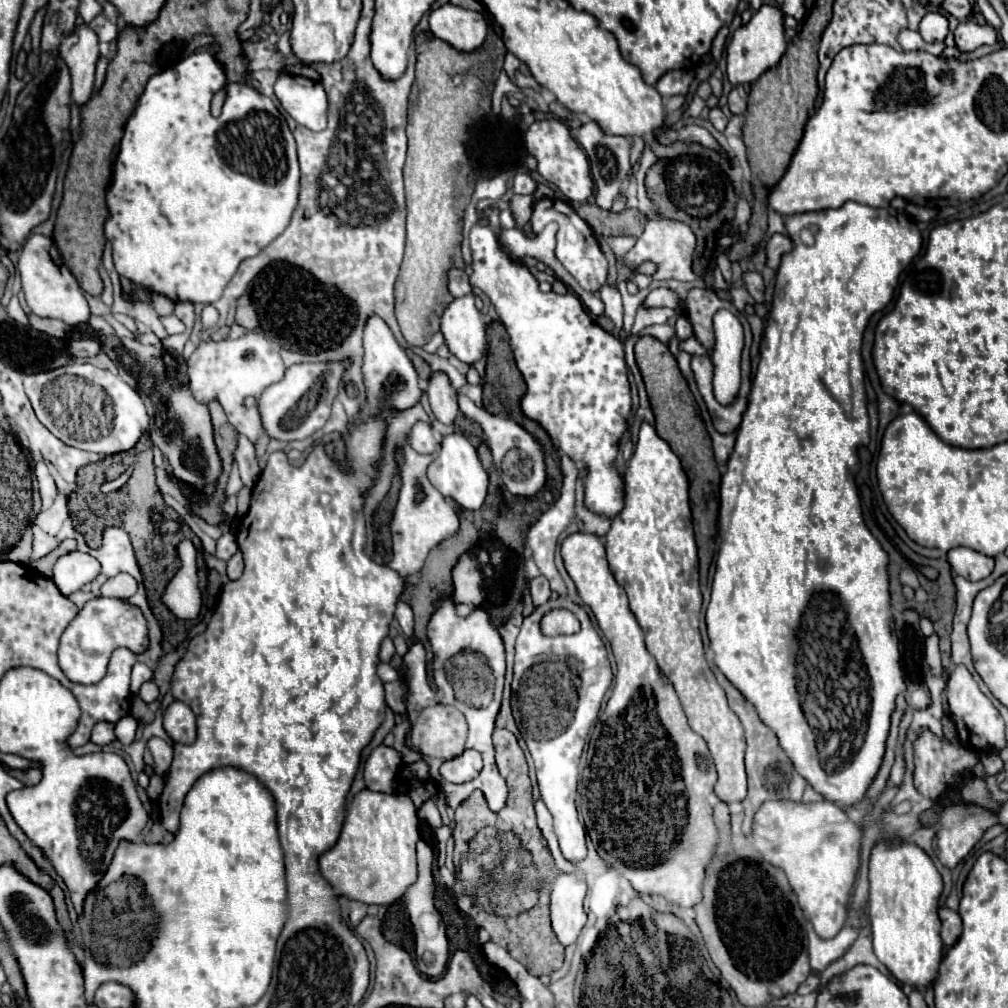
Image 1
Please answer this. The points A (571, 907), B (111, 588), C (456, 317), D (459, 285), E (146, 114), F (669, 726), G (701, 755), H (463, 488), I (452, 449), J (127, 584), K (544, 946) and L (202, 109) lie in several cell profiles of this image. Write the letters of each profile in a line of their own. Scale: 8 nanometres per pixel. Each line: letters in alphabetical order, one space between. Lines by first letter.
A
B J
C
D
E L
F G
H I
K

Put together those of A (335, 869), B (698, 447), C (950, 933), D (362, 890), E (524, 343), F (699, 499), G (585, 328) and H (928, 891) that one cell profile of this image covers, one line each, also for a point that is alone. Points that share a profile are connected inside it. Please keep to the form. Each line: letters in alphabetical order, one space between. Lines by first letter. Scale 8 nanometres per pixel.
A D
B F
C
E G
H

